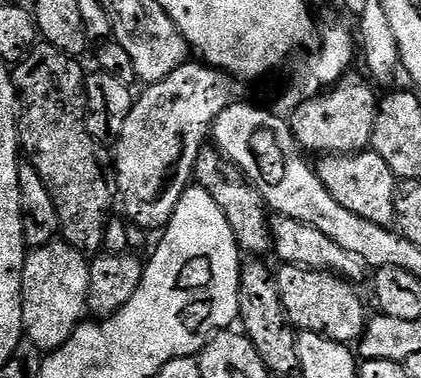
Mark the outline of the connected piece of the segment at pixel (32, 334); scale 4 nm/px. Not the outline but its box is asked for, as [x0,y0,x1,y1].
[23,239,90,351]

